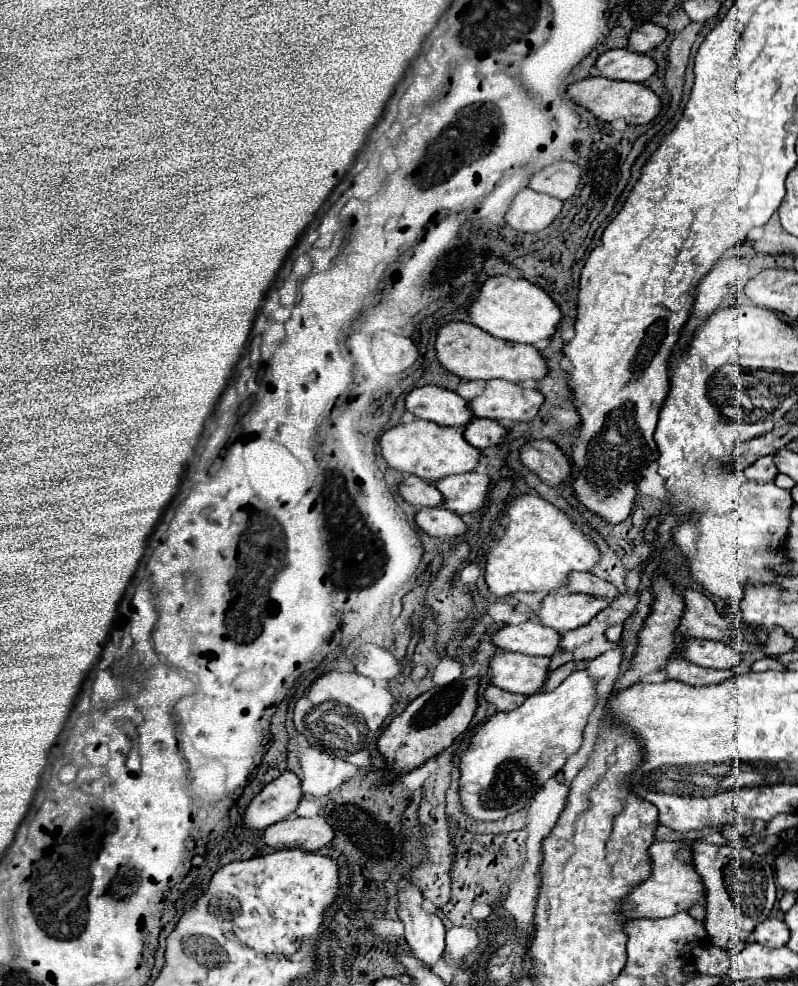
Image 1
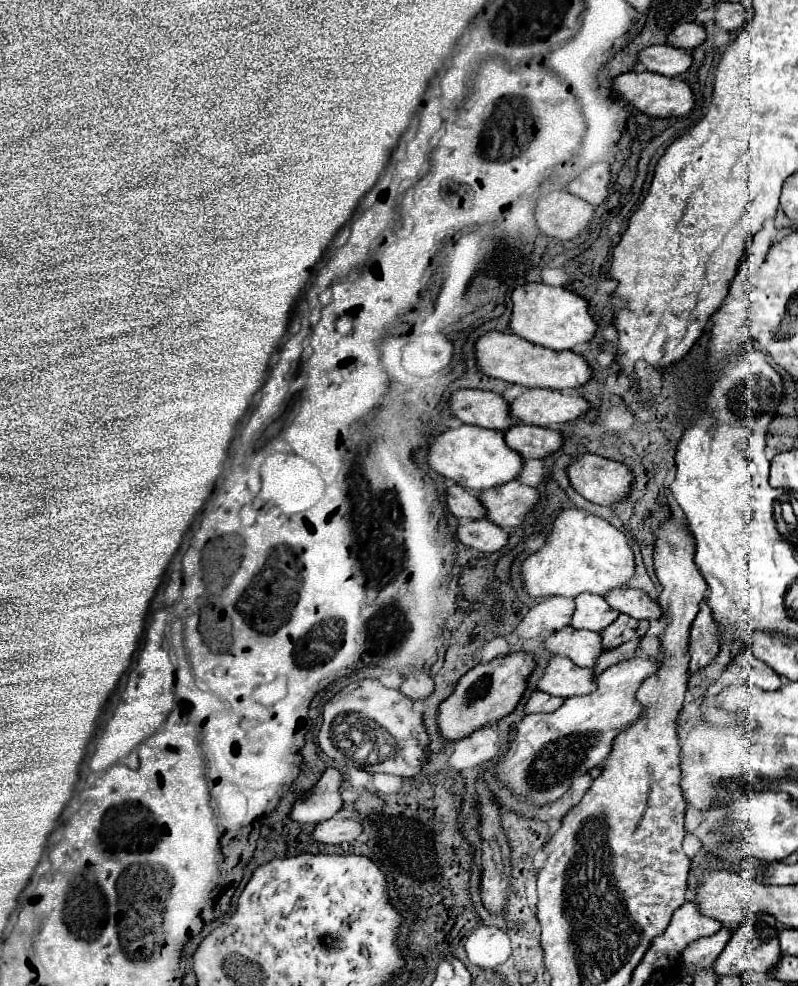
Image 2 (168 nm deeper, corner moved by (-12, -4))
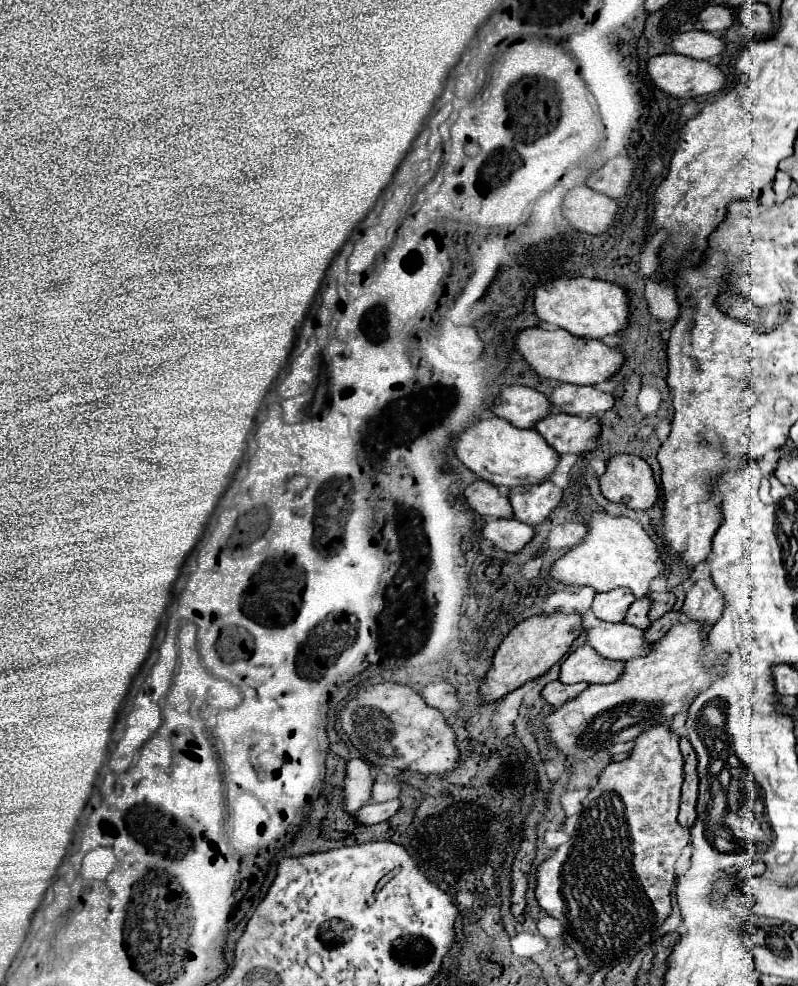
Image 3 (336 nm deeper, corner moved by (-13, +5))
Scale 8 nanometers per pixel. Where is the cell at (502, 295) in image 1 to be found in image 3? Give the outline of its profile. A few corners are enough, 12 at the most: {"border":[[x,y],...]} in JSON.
{"border":[[561,278],[535,290],[535,314],[581,338],[625,330],[625,288]]}

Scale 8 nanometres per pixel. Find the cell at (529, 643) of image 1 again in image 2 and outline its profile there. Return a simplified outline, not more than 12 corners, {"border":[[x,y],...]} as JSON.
{"border":[[564,627],[544,639],[546,651],[594,667],[600,635]]}

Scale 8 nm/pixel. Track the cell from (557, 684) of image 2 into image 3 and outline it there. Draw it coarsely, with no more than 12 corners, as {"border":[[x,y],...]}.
{"border":[[581,646],[565,658],[559,680],[603,684],[619,680],[623,662]]}

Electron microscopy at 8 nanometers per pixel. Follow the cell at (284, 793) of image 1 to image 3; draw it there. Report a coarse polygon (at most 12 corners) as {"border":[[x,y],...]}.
{"border":[[347,764],[345,808],[357,812],[371,800],[373,766]]}

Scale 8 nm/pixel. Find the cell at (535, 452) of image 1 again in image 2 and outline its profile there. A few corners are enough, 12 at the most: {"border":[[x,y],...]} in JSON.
{"border":[[592,453],[574,457],[574,491],[612,505],[630,491],[626,465]]}

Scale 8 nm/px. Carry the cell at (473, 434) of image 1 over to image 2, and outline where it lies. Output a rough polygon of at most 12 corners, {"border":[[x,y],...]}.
{"border":[[516,423],[504,441],[524,459],[560,447],[558,431]]}

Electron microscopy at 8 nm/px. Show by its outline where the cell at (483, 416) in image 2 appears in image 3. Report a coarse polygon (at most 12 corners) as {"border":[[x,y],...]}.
{"border":[[525,386],[503,388],[493,412],[519,428],[549,416],[551,400]]}

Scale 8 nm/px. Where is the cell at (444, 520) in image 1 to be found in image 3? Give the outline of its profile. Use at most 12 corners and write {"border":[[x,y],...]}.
{"border":[[515,518],[487,520],[483,536],[521,552],[535,530]]}

